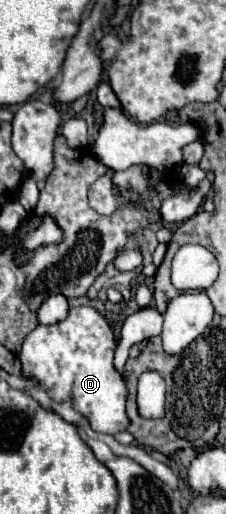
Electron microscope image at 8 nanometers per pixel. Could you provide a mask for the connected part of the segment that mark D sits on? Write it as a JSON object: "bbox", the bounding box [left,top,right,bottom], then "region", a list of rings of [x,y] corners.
{"bbox":[18,305,128,435],"region":[[[82,305],[82,307],[72,307],[70,315],[56,323],[56,325],[38,325],[22,343],[22,351],[18,353],[18,359],[22,363],[22,377],[38,381],[38,387],[48,393],[48,397],[54,403],[72,403],[72,407],[82,413],[94,431],[116,435],[120,431],[126,431],[128,427],[128,417],[126,417],[126,397],[128,389],[124,385],[122,375],[114,369],[114,351],[116,351],[116,339],[114,331],[94,307]]]}

